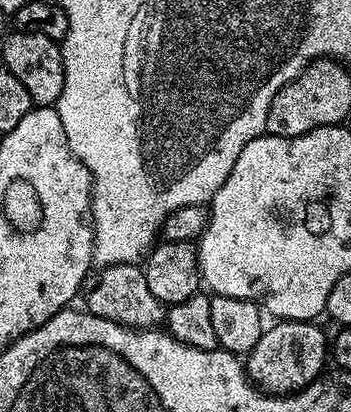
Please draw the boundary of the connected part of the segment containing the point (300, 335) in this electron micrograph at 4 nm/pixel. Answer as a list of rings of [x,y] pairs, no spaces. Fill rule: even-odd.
[[[283,320],[273,325],[266,327],[265,331],[262,332],[261,337],[259,338],[259,342],[255,342],[255,346],[247,353],[244,357],[243,363],[245,365],[246,373],[250,380],[253,381],[254,384],[257,385],[258,388],[261,389],[262,392],[271,395],[271,396],[287,396],[294,392],[299,392],[301,389],[306,388],[309,384],[313,383],[314,380],[318,379],[322,375],[321,367],[324,366],[325,360],[327,364],[327,357],[330,355],[331,348],[330,345],[327,343],[327,336],[325,340],[325,332],[323,329],[320,328],[320,323],[317,322],[306,322],[303,320]]]

